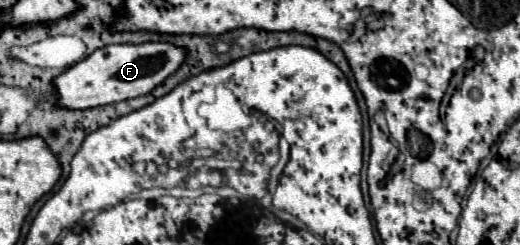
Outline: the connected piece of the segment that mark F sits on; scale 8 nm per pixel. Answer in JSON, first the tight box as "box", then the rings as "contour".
{"box":[53,42,187,110],"contour":[[[171,42],[103,46],[55,78],[53,84],[57,90],[59,106],[71,110],[85,110],[149,94],[165,78],[177,72],[185,58],[187,52],[183,52],[183,48],[175,48],[175,44]]]}

